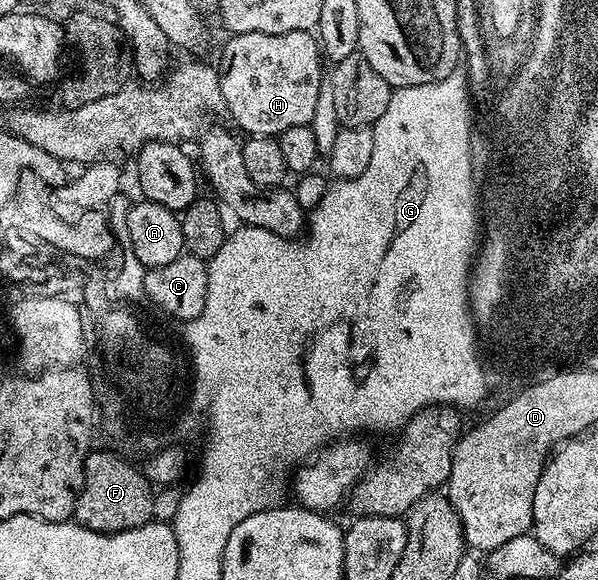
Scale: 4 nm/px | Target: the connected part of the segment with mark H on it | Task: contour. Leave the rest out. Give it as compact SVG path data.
M307 30L286 34L247 32L228 39L219 65L221 102L249 136L280 136L296 126L308 126L315 112L323 77L323 51Z

